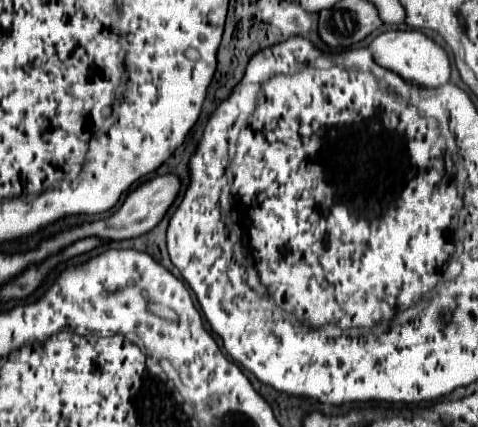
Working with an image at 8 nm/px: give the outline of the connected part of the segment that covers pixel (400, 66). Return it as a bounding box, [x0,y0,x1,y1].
[371,29,451,87]

